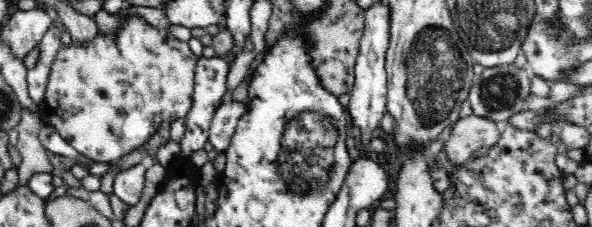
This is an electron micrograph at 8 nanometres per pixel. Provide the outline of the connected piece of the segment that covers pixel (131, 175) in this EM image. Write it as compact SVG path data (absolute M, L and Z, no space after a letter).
M146 162L119 171L113 180L113 194L126 205L136 205L141 198L146 181Z

